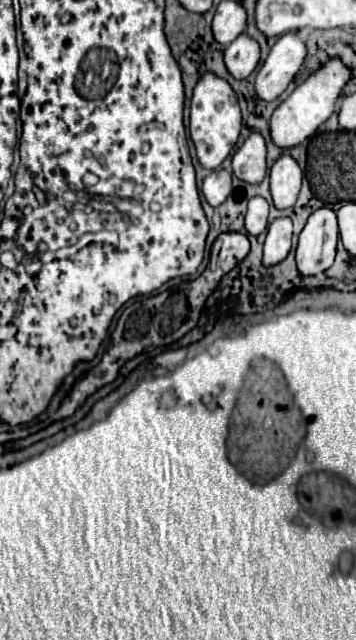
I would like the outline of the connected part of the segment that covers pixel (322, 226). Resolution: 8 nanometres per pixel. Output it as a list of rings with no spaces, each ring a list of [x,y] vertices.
[[[328,206],[314,210],[298,238],[296,262],[302,276],[314,276],[326,272],[336,256],[338,242],[338,218]]]

